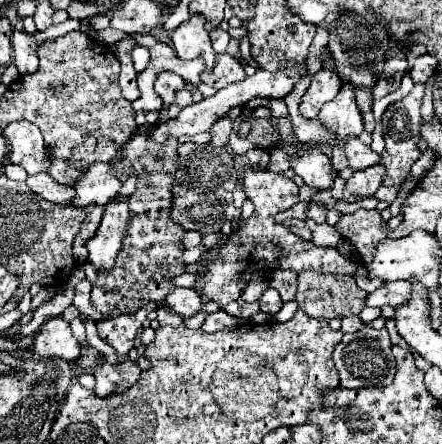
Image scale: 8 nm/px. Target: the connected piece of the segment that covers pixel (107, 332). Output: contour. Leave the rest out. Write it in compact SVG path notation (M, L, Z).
M140 308L134 314L124 314L114 320L104 320L98 324L98 334L116 350L120 362L124 362L128 358L128 352L134 348L136 330L146 320L146 314L148 310Z

